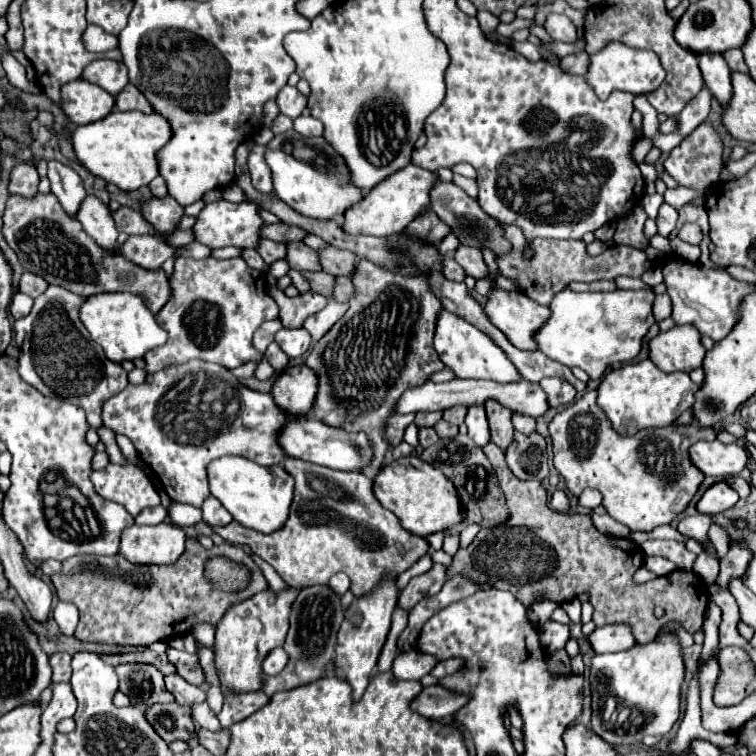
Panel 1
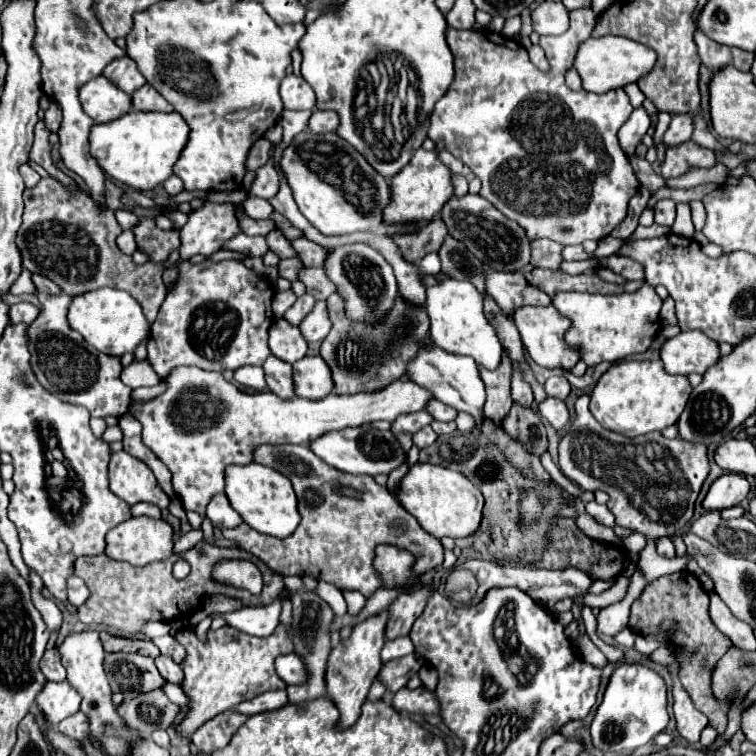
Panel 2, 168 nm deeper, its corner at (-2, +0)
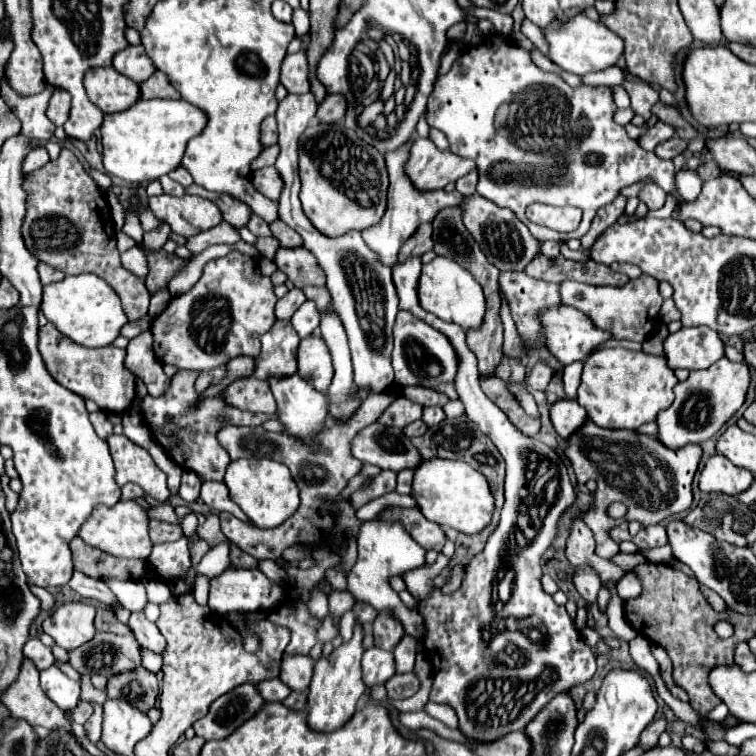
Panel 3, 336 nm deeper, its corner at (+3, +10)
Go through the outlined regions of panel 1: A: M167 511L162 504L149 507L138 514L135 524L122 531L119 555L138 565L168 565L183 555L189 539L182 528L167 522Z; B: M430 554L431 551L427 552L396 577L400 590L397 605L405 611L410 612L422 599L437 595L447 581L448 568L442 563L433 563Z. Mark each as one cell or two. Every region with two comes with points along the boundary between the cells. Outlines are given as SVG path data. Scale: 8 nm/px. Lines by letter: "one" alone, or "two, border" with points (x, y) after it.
A: two, border (165, 521), (152, 525), (135, 524)
B: two, border (433, 563), (429, 569), (422, 574), (418, 574), (400, 590)

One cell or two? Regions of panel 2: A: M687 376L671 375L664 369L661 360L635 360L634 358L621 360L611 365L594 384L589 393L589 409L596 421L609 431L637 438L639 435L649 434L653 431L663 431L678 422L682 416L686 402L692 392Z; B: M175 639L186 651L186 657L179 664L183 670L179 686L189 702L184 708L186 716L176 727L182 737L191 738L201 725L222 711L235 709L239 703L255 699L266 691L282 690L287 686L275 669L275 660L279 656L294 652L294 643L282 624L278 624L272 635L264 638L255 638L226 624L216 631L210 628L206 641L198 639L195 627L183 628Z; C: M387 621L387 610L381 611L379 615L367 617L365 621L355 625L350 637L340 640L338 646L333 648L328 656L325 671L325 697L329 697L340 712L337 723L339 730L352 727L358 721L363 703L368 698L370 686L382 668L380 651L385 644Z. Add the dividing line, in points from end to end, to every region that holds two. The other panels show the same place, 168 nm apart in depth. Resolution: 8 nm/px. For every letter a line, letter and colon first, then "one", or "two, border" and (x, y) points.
A: one
B: one
C: one

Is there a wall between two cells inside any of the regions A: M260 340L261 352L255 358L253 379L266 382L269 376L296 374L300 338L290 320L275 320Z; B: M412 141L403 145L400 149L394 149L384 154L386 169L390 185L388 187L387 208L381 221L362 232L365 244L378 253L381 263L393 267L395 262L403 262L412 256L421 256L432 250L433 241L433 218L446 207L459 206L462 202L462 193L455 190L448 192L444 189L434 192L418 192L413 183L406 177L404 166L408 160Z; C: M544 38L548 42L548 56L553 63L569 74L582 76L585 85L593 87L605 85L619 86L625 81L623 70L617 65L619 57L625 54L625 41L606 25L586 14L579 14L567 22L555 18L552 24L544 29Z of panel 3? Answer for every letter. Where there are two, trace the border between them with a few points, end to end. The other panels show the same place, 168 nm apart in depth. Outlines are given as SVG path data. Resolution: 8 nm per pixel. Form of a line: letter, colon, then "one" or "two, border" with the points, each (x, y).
A: one
B: two, border (431, 222), (423, 222), (402, 243), (397, 254), (398, 261)
C: two, border (615, 66), (613, 64), (605, 69), (593, 70), (582, 76)

